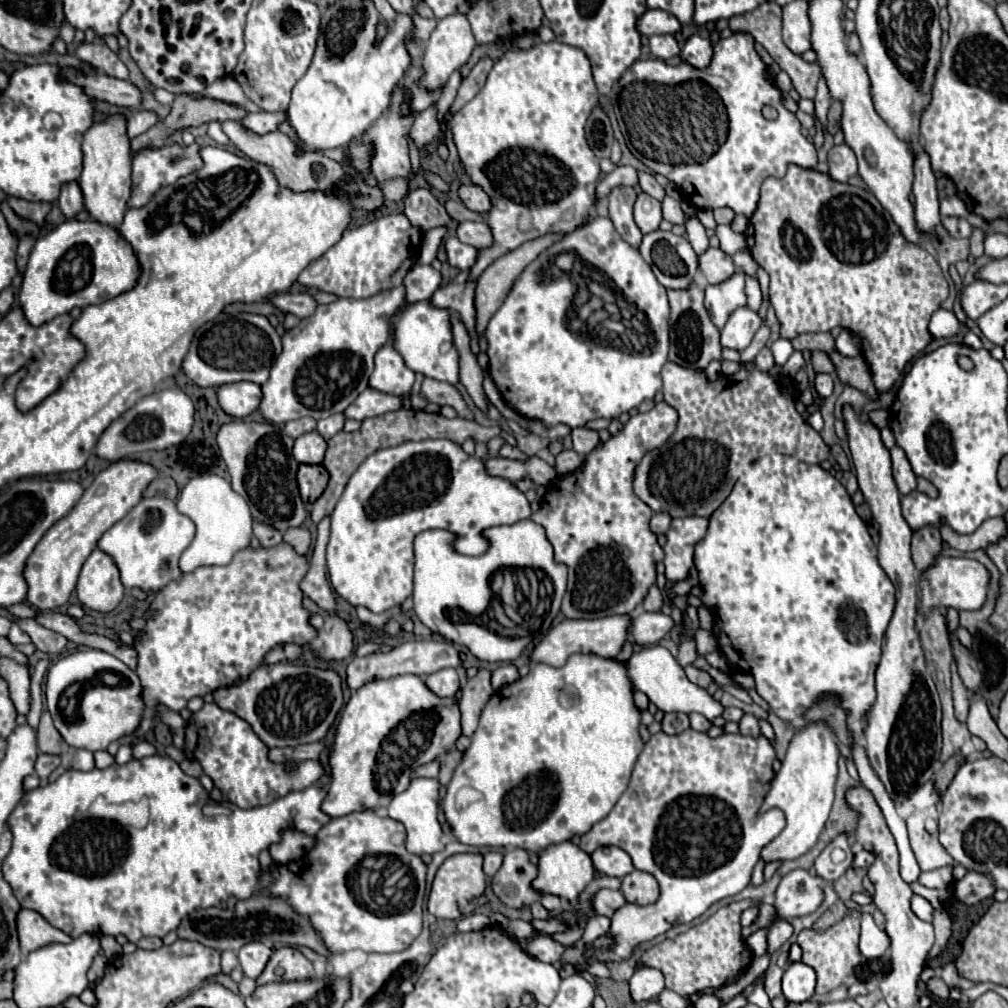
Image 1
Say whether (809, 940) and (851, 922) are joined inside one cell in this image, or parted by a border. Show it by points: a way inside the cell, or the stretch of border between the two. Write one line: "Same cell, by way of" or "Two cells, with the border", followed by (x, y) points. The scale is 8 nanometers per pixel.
Same cell, by way of (818, 944)

